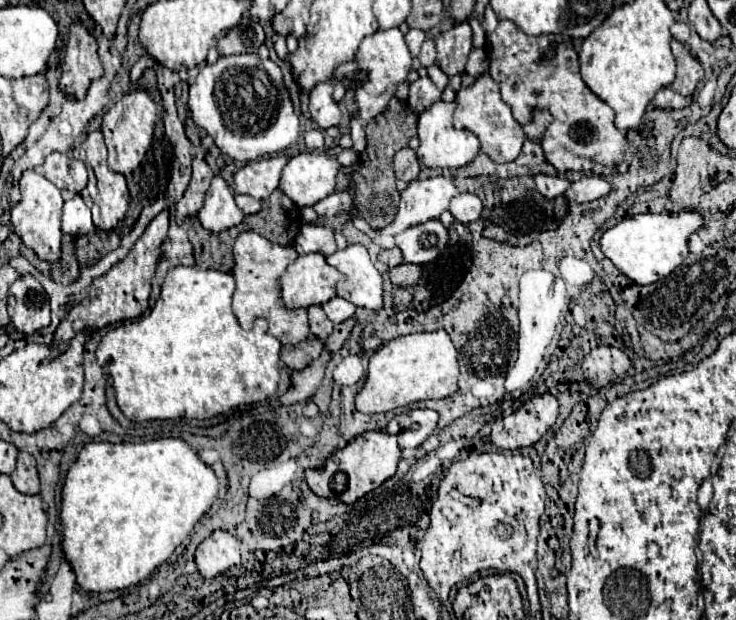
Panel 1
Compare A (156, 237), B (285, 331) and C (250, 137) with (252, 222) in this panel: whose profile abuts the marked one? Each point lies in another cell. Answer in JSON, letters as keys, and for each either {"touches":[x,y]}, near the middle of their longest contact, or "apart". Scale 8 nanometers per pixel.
{"A":"apart","B":{"touches":[266,238]},"C":"apart"}

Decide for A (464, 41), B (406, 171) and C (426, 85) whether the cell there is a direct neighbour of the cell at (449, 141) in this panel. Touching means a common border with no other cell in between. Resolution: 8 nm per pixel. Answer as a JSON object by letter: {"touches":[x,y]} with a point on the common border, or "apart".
{"A":"apart","B":{"touches":[418,159]},"C":{"touches":[429,105]}}

